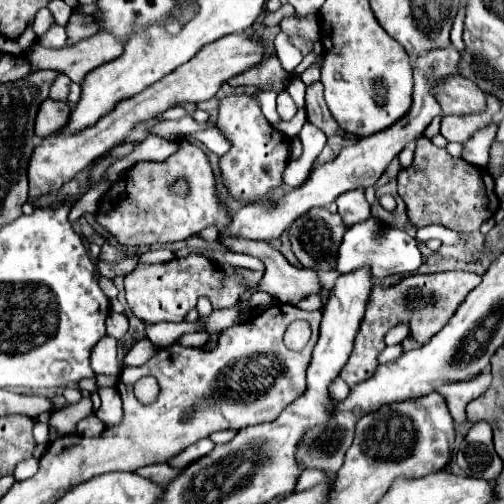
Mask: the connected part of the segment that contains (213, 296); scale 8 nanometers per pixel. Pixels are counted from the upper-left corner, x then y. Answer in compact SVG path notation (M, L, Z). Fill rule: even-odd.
M191 256L191 260L177 260L165 264L139 264L131 274L125 276L125 298L133 314L147 322L155 324L165 318L167 322L183 322L189 310L195 308L199 296L207 296L215 310L231 308L239 302L239 296L245 292L243 278L239 274L229 276L219 266L203 256Z

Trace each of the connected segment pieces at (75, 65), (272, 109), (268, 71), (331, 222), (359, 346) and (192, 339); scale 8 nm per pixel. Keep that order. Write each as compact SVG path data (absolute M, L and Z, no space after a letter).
M97 32L63 50L47 50L35 44L35 50L29 54L29 62L35 70L59 70L73 82L81 84L89 70L119 58L123 44L125 38L117 38L111 32Z
M256 90L247 94L253 96L259 102L263 115L271 124L281 122L281 118L276 111L276 98L278 93L275 91Z
M269 56L267 60L259 62L259 66L235 76L235 80L231 80L229 84L231 86L239 86L239 84L245 84L245 86L257 86L261 90L269 90L269 88L275 88L279 90L281 88L281 80L285 78L285 70L281 68L281 62L277 56Z
M313 208L289 228L293 254L305 268L331 270L343 232L343 220L337 214L331 214L327 208Z
M455 270L455 272L441 272L441 274L413 274L413 276L403 278L403 282L399 282L395 288L375 286L367 302L367 312L361 322L361 330L355 338L353 352L339 376L347 382L347 386L357 384L359 380L367 380L367 376L371 376L371 372L375 372L377 368L377 356L385 348L383 336L391 328L391 324L407 322L411 328L411 336L419 344L427 344L427 340L435 332L439 332L443 324L447 324L447 320L451 318L451 312L459 308L467 292L471 292L479 284L481 284L479 274Z
M199 332L199 334L187 334L187 336L183 336L183 340L179 340L179 344L201 348L201 346L205 346L207 340L209 340L207 338L207 332Z

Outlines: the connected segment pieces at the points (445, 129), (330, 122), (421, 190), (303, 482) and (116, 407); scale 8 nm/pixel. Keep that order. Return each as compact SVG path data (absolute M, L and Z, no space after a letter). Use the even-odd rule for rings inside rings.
M492 94L486 95L487 110L469 116L443 116L441 118L441 136L449 142L465 142L475 130L491 124L495 114L501 110L502 104Z
M317 82L317 84L313 84L313 86L307 88L305 108L307 108L307 118L309 118L309 122L315 124L319 130L323 130L327 136L341 134L343 138L355 138L355 136L347 136L347 132L343 132L343 130L335 124L329 108L327 108L327 104L325 104L325 100L323 100L323 84L321 84L321 82Z
M429 138L417 140L415 160L409 168L399 172L397 182L399 196L407 204L407 214L417 228L441 224L455 232L475 232L499 208L499 198L493 190L493 176L473 164L449 156L443 148L431 144Z
M307 470L307 472L303 472L303 474L299 476L293 492L301 492L301 490L307 490L307 488L313 488L315 484L323 482L325 478L329 478L329 474L325 474L325 472L315 472L315 470Z
M104 387L99 389L98 394L101 405L96 416L106 425L115 426L123 419L122 400L115 387Z

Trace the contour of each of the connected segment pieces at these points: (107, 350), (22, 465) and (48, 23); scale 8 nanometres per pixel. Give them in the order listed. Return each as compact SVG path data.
M105 336L91 354L91 366L97 374L117 376L121 372L121 360L117 358L117 340Z
M29 458L29 460L23 460L17 464L13 476L15 476L15 480L23 480L23 478L31 478L35 472L37 472L37 460Z
M43 8L41 12L39 12L39 16L35 18L35 33L38 37L43 36L51 26L55 24L55 18L53 18L53 14L47 10L47 8Z

